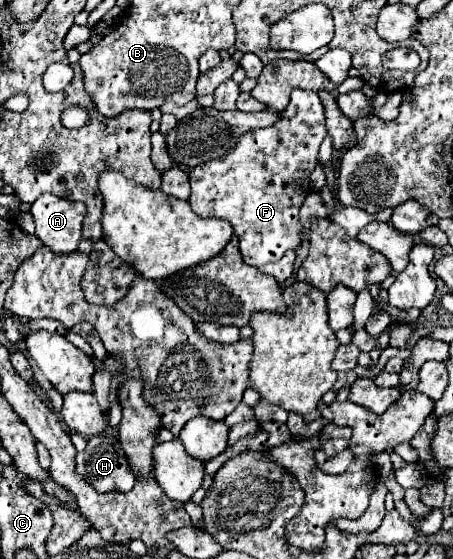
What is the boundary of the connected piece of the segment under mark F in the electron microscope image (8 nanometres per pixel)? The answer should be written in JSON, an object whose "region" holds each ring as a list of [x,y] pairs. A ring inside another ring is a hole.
{"region":[[[295,89],[275,125],[249,131],[223,157],[209,159],[189,173],[191,209],[201,217],[229,221],[239,237],[239,251],[247,265],[261,267],[281,259],[303,241],[299,209],[307,193],[311,193],[309,175],[317,165],[319,145],[325,135],[325,111],[319,95]]]}

